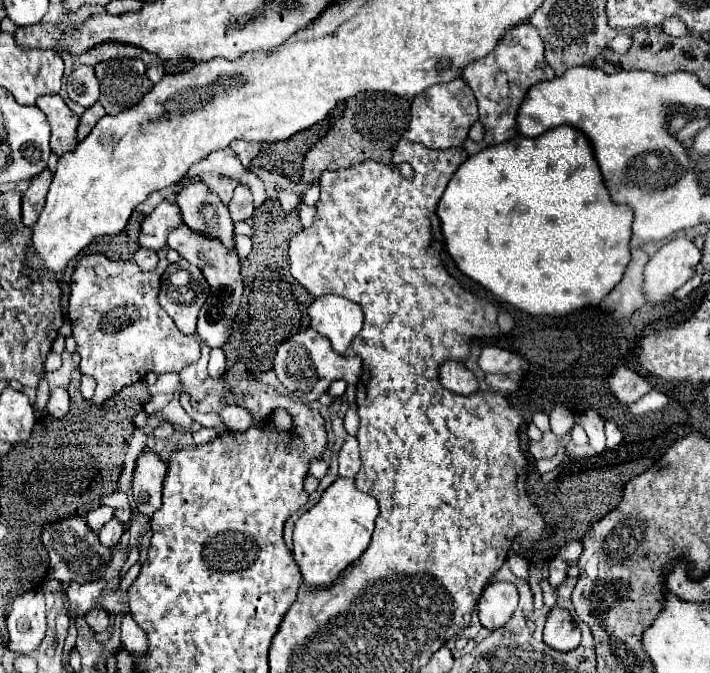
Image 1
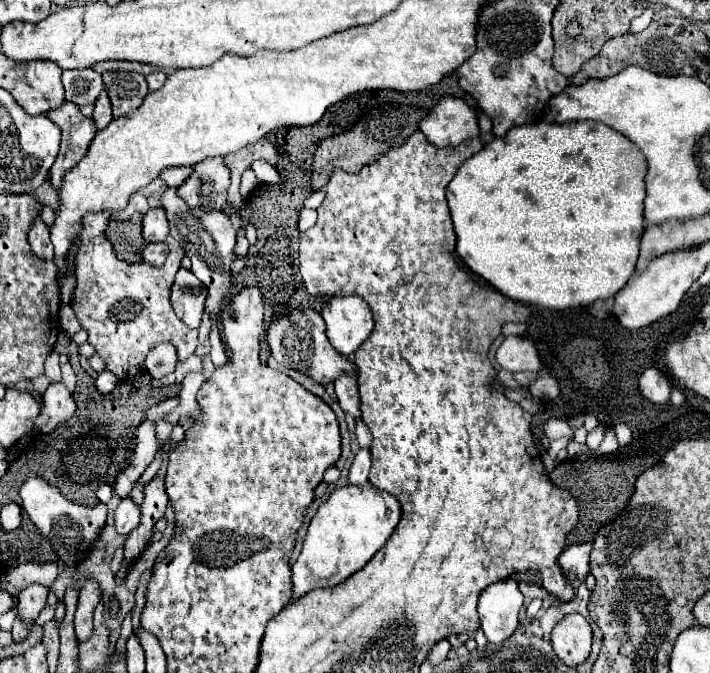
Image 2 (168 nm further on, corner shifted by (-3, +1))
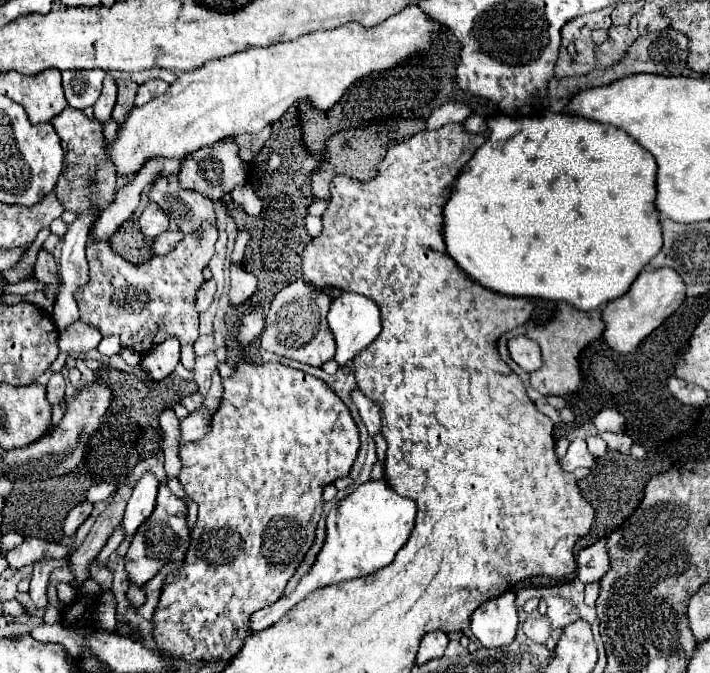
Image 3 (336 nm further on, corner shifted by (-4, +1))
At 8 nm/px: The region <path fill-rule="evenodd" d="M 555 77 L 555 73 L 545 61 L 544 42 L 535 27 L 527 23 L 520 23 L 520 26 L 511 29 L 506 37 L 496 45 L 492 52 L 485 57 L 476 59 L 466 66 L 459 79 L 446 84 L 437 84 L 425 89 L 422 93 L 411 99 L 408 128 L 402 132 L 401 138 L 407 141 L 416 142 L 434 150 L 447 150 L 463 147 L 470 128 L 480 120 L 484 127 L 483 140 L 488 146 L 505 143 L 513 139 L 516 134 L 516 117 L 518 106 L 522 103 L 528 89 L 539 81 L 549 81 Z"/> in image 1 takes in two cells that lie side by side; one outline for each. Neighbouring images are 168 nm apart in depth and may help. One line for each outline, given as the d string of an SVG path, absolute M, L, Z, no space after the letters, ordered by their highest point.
M527 23L511 29L506 37L485 57L476 59L462 72L462 80L470 84L477 100L479 120L484 127L483 140L488 146L505 143L516 134L518 106L528 89L539 81L549 81L555 73L545 61L544 42L535 27Z
M462 78L446 84L437 84L425 89L411 99L408 128L401 138L416 142L434 150L447 150L463 147L470 128L479 121L477 100L470 84Z

